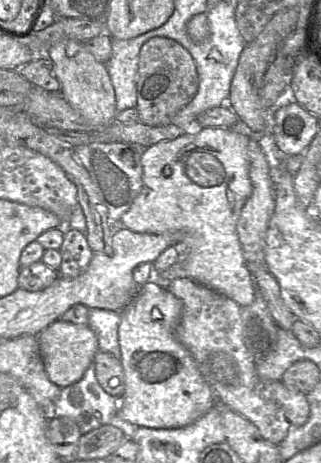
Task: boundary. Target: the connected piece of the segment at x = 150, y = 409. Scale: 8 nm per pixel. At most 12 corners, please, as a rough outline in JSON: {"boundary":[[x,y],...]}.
{"boundary":[[148,281],[118,329],[117,418],[178,429],[218,402],[175,328],[183,302]]}

